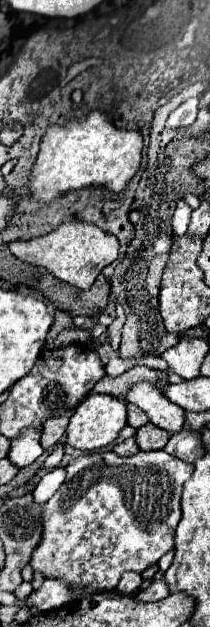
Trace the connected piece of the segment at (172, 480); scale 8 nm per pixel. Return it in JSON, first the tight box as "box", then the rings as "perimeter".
{"box":[29,449,193,593],"perimeter":[[[159,449],[159,451],[139,451],[137,455],[131,457],[119,457],[113,451],[97,451],[97,453],[87,453],[87,455],[79,455],[75,459],[69,461],[67,469],[67,479],[63,481],[63,485],[59,487],[59,491],[43,503],[43,535],[39,541],[39,547],[35,547],[29,565],[33,567],[33,571],[43,573],[45,579],[59,579],[65,581],[71,589],[83,591],[83,593],[101,593],[101,591],[113,591],[121,579],[121,575],[125,571],[135,571],[135,573],[143,573],[147,567],[157,565],[157,561],[169,553],[173,549],[173,535],[175,535],[175,527],[181,519],[181,507],[179,507],[179,499],[181,499],[181,485],[191,477],[193,473],[193,465],[171,457],[167,451]]]}

